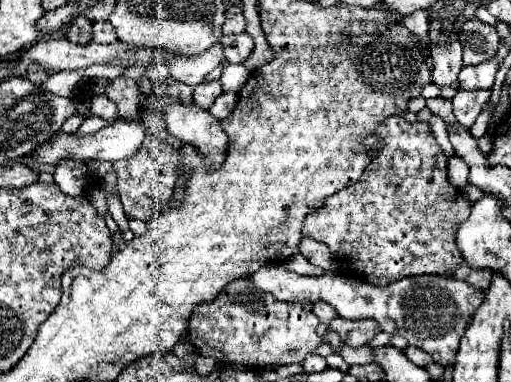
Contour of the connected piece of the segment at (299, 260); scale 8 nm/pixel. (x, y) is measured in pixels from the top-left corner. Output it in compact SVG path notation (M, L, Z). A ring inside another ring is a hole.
M295 255L293 259L287 259L283 267L295 273L301 273L301 275L325 275L327 273L327 271L321 271L319 267L313 267L309 261L305 261L303 255Z

